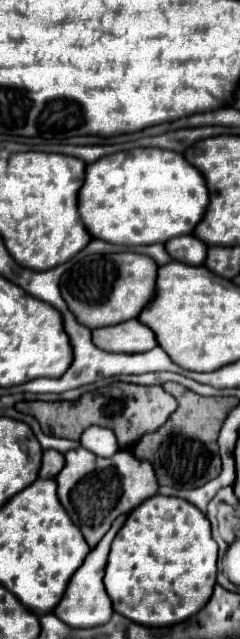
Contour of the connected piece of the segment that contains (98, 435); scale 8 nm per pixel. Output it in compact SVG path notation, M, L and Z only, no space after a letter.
M99 425L87 427L83 431L79 443L85 449L97 453L99 457L111 457L113 453L119 451L119 443L117 443L117 437L113 435L113 431L107 427L99 427Z

